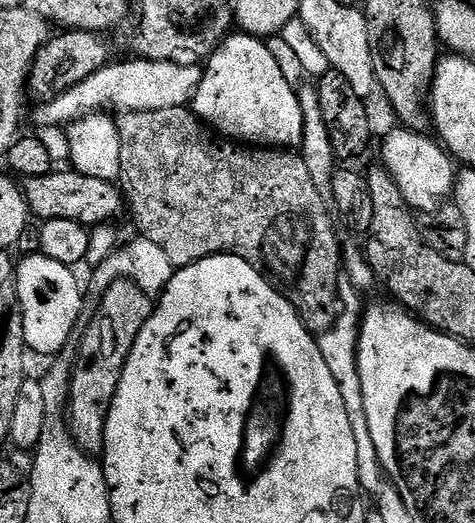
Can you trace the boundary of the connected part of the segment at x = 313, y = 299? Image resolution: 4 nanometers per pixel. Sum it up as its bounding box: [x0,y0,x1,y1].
[116,105,343,335]

